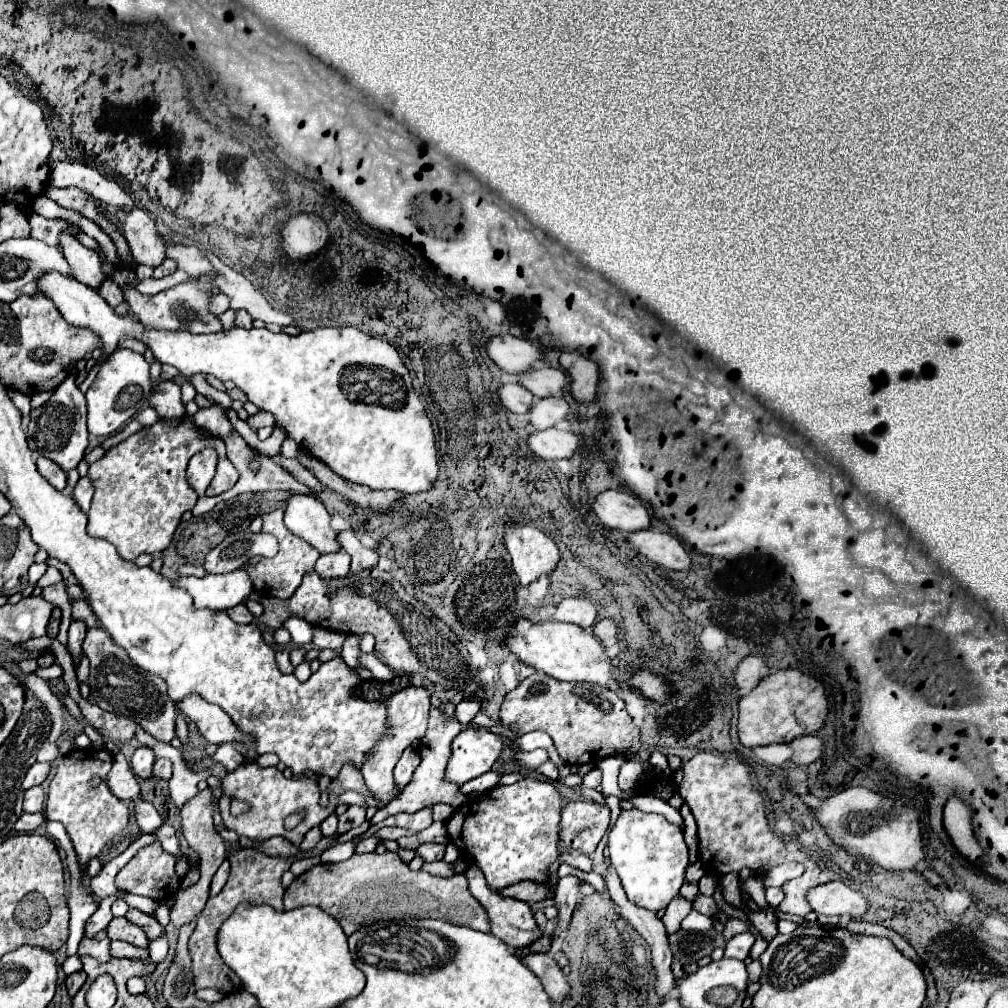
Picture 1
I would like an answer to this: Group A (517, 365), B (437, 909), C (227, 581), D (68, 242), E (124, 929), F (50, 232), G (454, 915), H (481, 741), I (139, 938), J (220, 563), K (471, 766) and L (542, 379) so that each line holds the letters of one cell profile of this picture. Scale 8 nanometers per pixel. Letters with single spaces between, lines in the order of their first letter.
A
B G
C
D
E I
F
H K
J
L

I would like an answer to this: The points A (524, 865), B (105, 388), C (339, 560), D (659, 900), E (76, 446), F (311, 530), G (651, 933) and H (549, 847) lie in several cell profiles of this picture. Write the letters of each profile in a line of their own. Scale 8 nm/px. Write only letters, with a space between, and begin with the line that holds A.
A H
B
C
D
E
F
G

